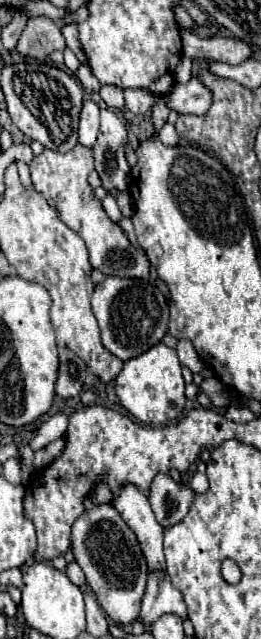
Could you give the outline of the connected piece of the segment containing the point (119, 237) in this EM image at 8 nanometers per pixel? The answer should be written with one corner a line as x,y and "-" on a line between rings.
76,145
68,153
54,153
50,149
44,149
44,153
34,157
30,163
34,189
40,191
44,197
48,197
52,207
58,211
60,219
84,239
88,247
90,263
94,269
102,271
104,275
118,275
118,277
126,275
134,279
148,279
150,263
148,263
146,253
130,245
122,229
114,221
108,219
100,201
94,199
92,195
94,191
88,185
88,175
92,169
94,169
92,149
82,147
82,145

